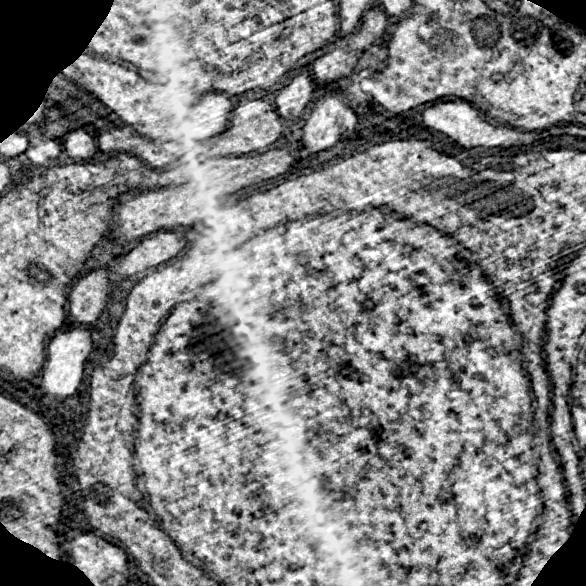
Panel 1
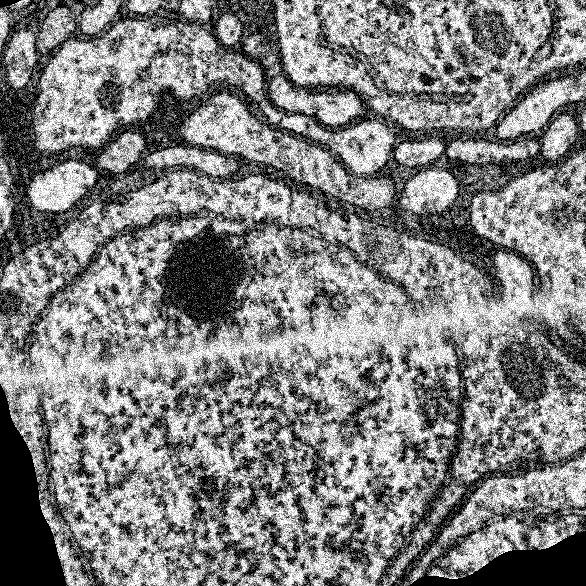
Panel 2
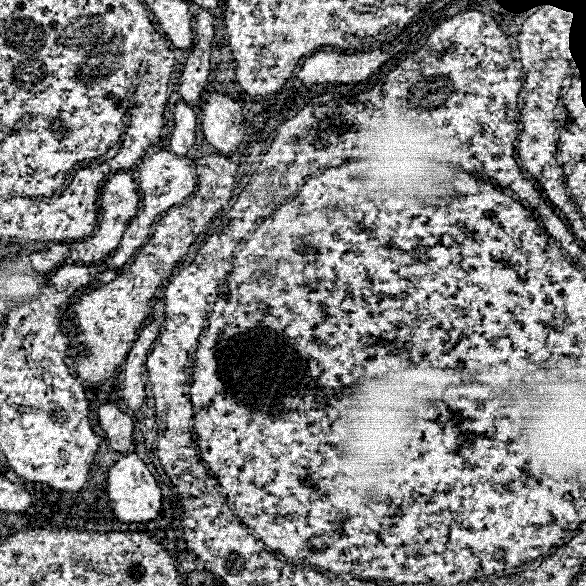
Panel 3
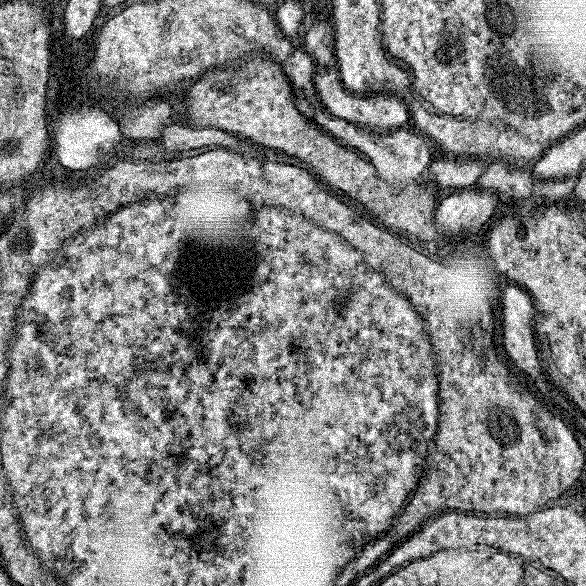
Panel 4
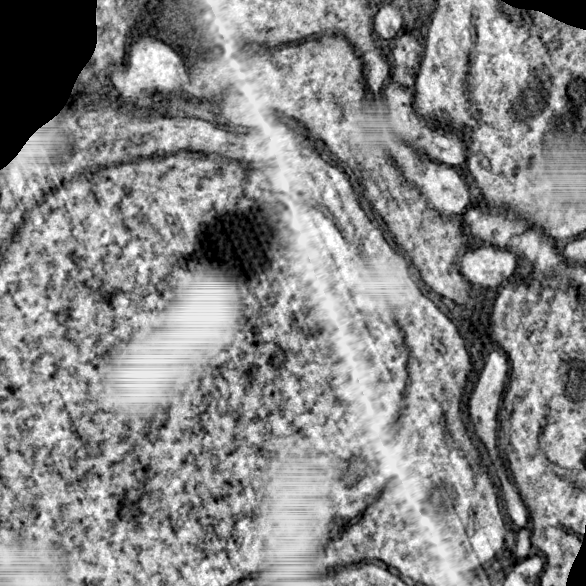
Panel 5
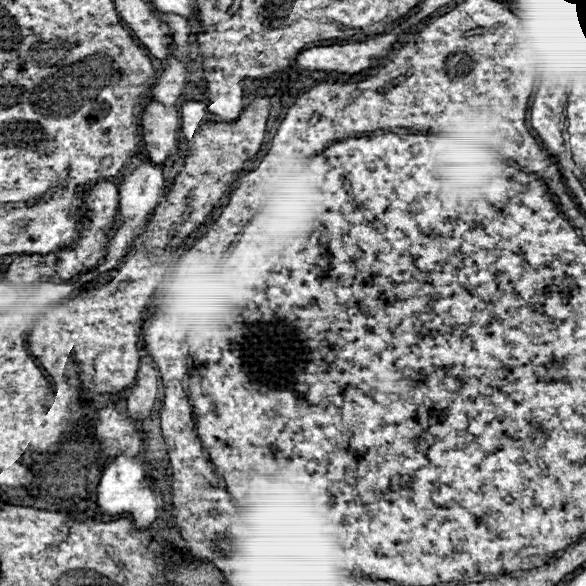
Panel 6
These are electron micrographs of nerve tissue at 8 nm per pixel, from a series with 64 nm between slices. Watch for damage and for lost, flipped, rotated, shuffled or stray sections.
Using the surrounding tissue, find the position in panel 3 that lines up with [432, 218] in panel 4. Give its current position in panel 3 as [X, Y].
[224, 151]

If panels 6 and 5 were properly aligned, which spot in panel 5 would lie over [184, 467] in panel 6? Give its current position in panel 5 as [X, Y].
[153, 128]

